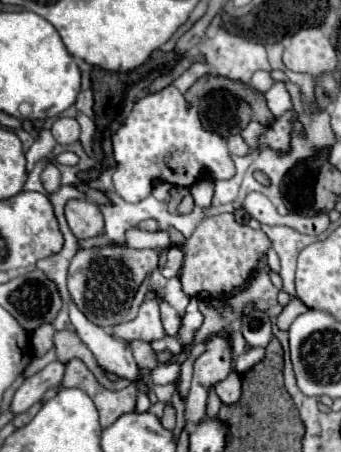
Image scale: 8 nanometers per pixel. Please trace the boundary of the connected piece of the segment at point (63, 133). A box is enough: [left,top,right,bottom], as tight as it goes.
[51,118,81,146]

